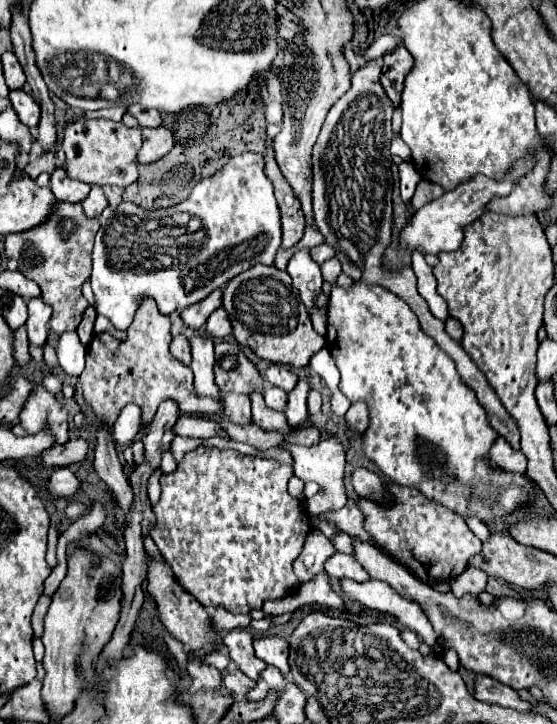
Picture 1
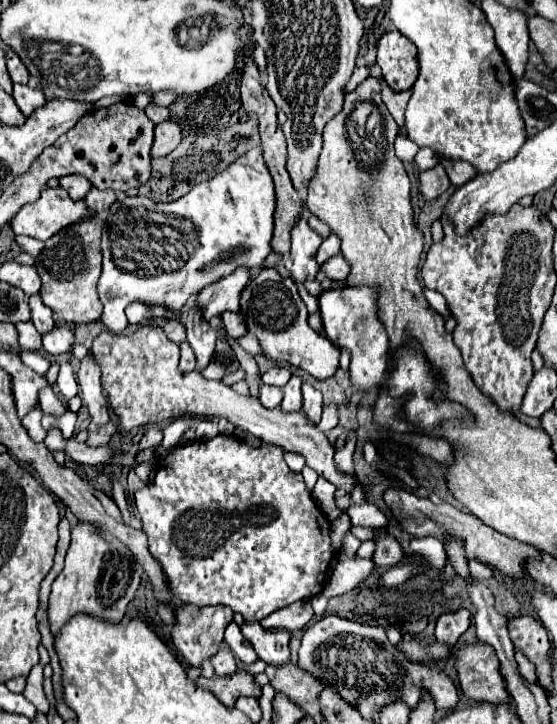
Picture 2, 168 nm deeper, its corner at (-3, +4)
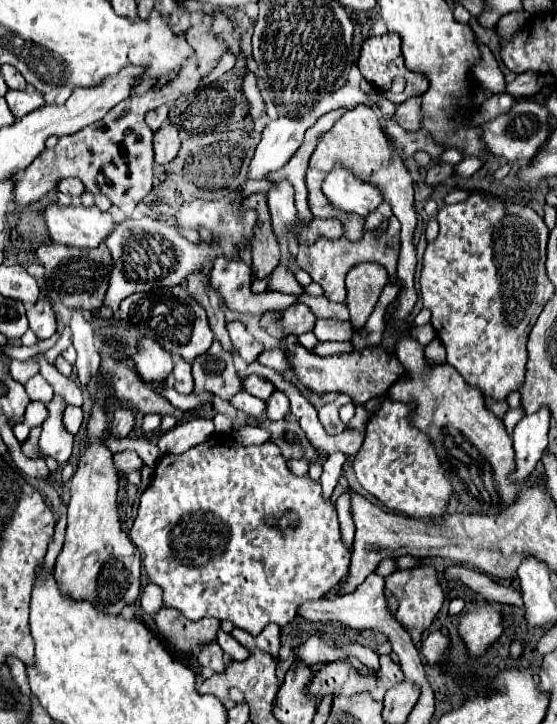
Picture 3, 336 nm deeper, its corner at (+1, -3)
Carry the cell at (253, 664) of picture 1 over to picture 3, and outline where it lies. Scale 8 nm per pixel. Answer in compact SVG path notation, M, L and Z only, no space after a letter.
M219 631L217 633L217 643L221 645L221 649L233 659L233 661L243 661L243 659L247 659L249 657L249 651L241 645L241 643L237 643L229 633L225 633L225 631Z

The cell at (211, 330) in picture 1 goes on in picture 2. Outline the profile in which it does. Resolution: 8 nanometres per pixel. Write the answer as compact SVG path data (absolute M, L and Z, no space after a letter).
M223 312L221 318L223 318L225 330L227 330L229 336L233 336L233 338L241 338L241 336L247 334L247 326L245 326L241 314L237 314L237 312Z

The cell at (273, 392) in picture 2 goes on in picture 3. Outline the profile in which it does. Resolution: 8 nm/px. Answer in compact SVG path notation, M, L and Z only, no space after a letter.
M239 391L239 393L231 399L231 403L233 403L241 413L245 413L245 415L249 415L249 417L255 417L255 419L259 419L259 417L265 413L265 409L267 409L267 403L265 403L263 399L255 397L255 395L247 393L247 391Z

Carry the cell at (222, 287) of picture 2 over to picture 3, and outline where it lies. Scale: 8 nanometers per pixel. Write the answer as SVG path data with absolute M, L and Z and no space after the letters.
M223 257L215 259L209 275L209 287L215 289L225 307L237 313L263 315L267 311L281 311L299 301L299 295L287 293L253 293L251 291L251 269L243 261L227 261Z

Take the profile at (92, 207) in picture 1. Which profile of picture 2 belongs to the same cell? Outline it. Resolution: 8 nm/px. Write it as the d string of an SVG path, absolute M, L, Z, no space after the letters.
M91 188L91 190L87 192L85 200L87 200L87 206L91 206L91 210L93 210L95 214L103 214L103 212L107 212L107 208L111 208L111 204L117 200L117 196L115 196L115 192L111 192L111 190Z

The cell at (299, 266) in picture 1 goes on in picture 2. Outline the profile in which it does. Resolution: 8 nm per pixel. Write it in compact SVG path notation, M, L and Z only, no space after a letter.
M305 212L297 218L297 222L291 228L291 252L289 260L285 262L285 268L293 274L295 280L305 282L313 280L319 272L319 264L315 262L315 254L323 238L307 224Z

